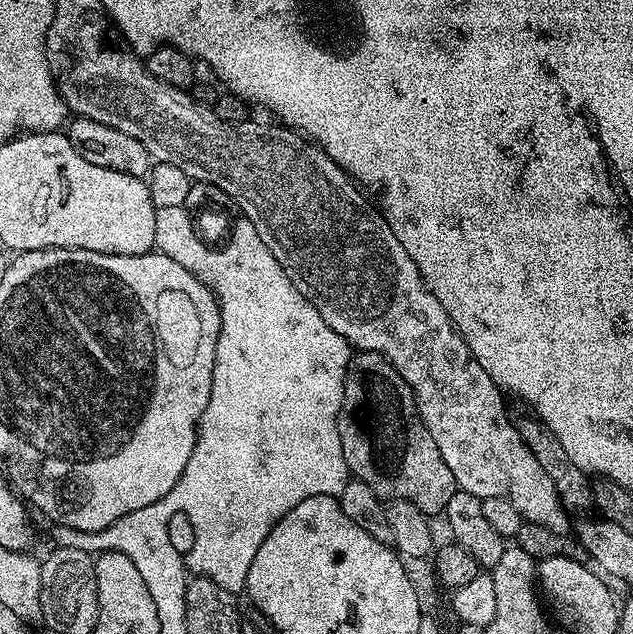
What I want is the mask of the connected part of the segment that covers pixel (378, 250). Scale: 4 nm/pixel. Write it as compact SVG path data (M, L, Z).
M83 40L83 52L79 52L79 64L75 66L71 64L71 68L67 68L67 72L63 72L62 88L63 92L66 92L67 100L71 101L72 113L76 117L84 116L93 122L105 122L105 126L113 126L115 130L122 130L125 134L130 134L133 138L137 138L137 142L141 142L141 146L145 146L145 150L149 150L152 161L169 166L181 166L181 170L185 170L185 174L192 182L221 186L221 190L225 190L225 194L229 194L232 205L243 211L240 213L246 220L253 222L253 226L257 230L261 242L265 242L269 254L273 254L273 258L277 258L277 262L281 262L283 273L291 279L291 285L297 286L299 295L304 296L307 303L314 306L315 312L321 314L323 321L337 334L341 334L341 338L345 338L352 349L364 352L382 352L384 358L395 367L397 374L401 374L401 378L405 378L407 385L415 392L415 405L419 411L419 417L423 419L423 425L427 427L427 432L433 438L433 442L437 442L437 450L441 450L441 458L445 458L445 466L449 466L449 470L453 470L455 483L462 491L478 496L482 501L488 500L491 496L504 496L506 500L513 502L513 506L517 506L524 521L539 523L556 534L565 535L572 531L572 517L563 507L563 503L559 501L557 486L553 486L553 478L549 478L549 474L545 474L545 469L541 467L541 462L537 462L537 458L533 458L533 450L529 450L529 446L525 446L521 434L517 434L512 417L506 416L507 408L503 405L505 396L499 385L493 382L493 378L483 369L481 362L477 362L477 358L463 340L463 335L455 329L455 324L449 318L445 306L441 302L437 302L434 291L428 288L423 281L423 276L417 270L413 258L409 258L409 254L405 254L405 246L401 246L401 242L397 242L397 234L393 234L393 230L382 212L360 191L355 181L337 166L337 162L333 162L326 156L318 144L286 126L276 126L274 123L271 125L254 124L254 122L246 124L225 122L221 118L217 118L214 107L197 103L192 98L190 91L174 88L153 78L153 74L147 72L144 61L140 57L129 58L112 52L97 54L93 40Z

